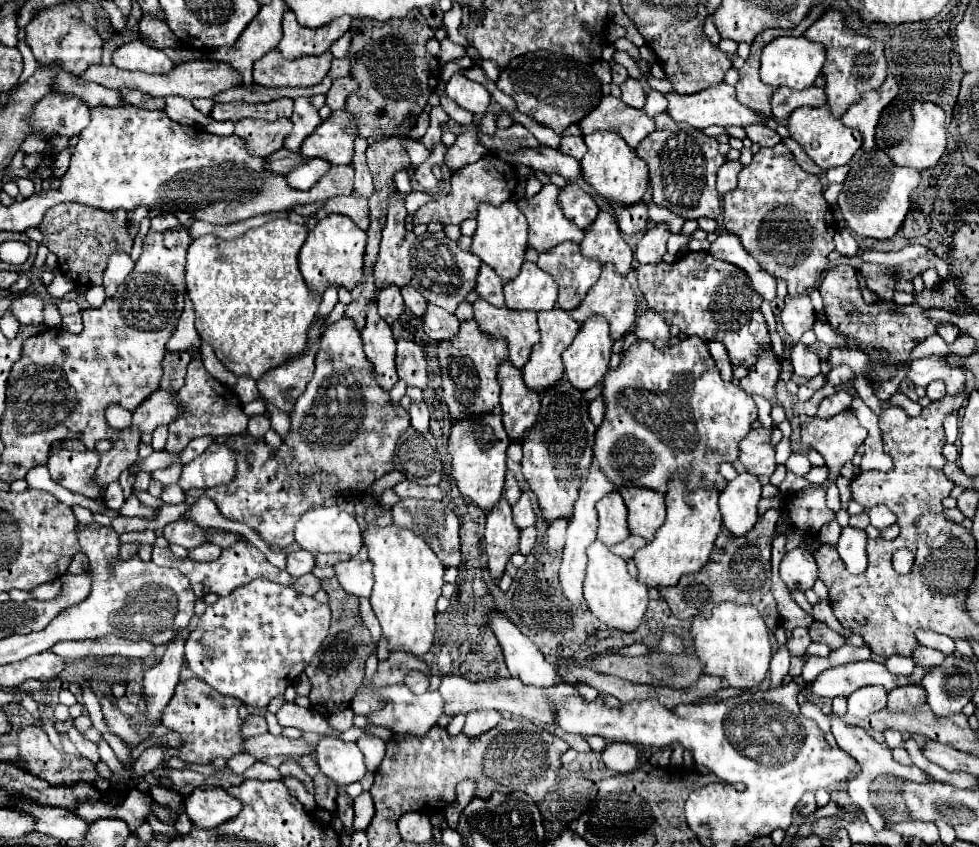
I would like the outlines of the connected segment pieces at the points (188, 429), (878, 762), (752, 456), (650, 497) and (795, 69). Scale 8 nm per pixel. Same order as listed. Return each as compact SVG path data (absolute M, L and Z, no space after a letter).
M201 357L191 359L185 375L185 385L173 395L173 401L179 403L181 411L179 417L169 425L169 439L165 445L165 451L169 453L181 453L189 445L189 441L203 435L211 435L211 437L239 435L247 431L249 417L243 413L241 405L237 403L237 395L231 393L225 385L221 385L217 379L213 379L207 373Z
M831 717L831 733L835 735L837 745L839 745L843 751L847 751L847 753L861 765L859 775L849 783L849 795L851 795L851 799L853 799L859 807L863 807L868 822L876 831L883 830L885 828L884 818L873 805L871 805L869 799L869 787L871 787L871 783L873 783L879 775L895 775L895 777L909 779L909 781L927 781L927 775L925 775L919 767L913 767L913 765L911 765L911 767L905 767L905 765L897 763L897 761L893 759L893 755L891 755L891 749L889 749L885 743L873 741L873 739L867 735L867 731L861 729L861 727L851 727L849 723L843 723L841 719Z
M753 429L741 443L739 461L753 475L771 475L777 467L775 447L771 445L771 429Z
M621 487L619 493L625 499L629 511L627 513L629 533L639 535L647 543L651 543L655 531L665 521L665 495L641 487Z
M777 37L769 45L763 47L761 53L761 81L771 87L791 87L791 89L807 89L815 83L821 67L825 63L825 51L819 43L811 43L805 37Z

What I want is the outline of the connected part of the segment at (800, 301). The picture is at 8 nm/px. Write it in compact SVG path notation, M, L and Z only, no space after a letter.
M799 295L799 297L793 297L787 301L787 305L783 307L781 311L781 323L785 327L785 331L795 339L799 341L799 337L813 327L815 323L815 309L811 305L811 299L809 295Z

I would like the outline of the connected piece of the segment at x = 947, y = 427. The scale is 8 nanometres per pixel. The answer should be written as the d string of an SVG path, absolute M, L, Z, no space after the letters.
M954 412L945 417L943 421L946 441L954 443L958 438L958 415Z

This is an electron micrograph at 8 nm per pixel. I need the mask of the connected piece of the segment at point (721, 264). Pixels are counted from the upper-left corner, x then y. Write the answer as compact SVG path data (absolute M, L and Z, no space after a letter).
M689 251L683 257L679 257L679 261L675 261L675 263L661 261L657 265L639 265L637 283L647 301L647 307L651 311L657 311L659 315L663 315L667 325L677 325L681 329L681 333L697 335L703 341L723 343L733 365L751 367L751 363L755 363L759 359L761 351L771 347L767 323L761 313L763 297L759 297L759 293L751 287L749 277L743 269L739 269L727 261L715 259L707 251Z

